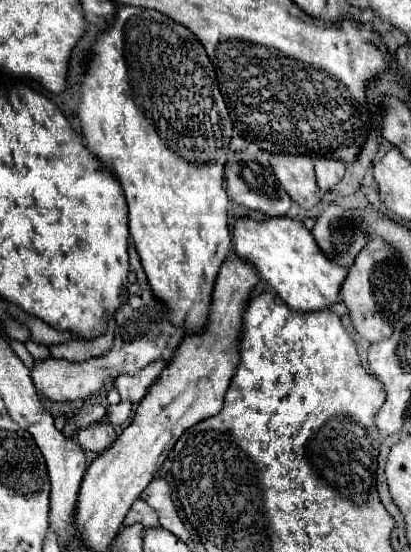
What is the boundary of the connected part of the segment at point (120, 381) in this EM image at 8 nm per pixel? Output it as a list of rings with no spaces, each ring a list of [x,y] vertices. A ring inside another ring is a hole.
[[[156,360],[156,362],[148,364],[146,368],[138,370],[136,374],[120,374],[114,380],[114,386],[120,392],[122,400],[132,400],[136,404],[146,396],[150,384],[160,376],[160,372],[164,368],[166,368],[166,362],[164,360]]]

